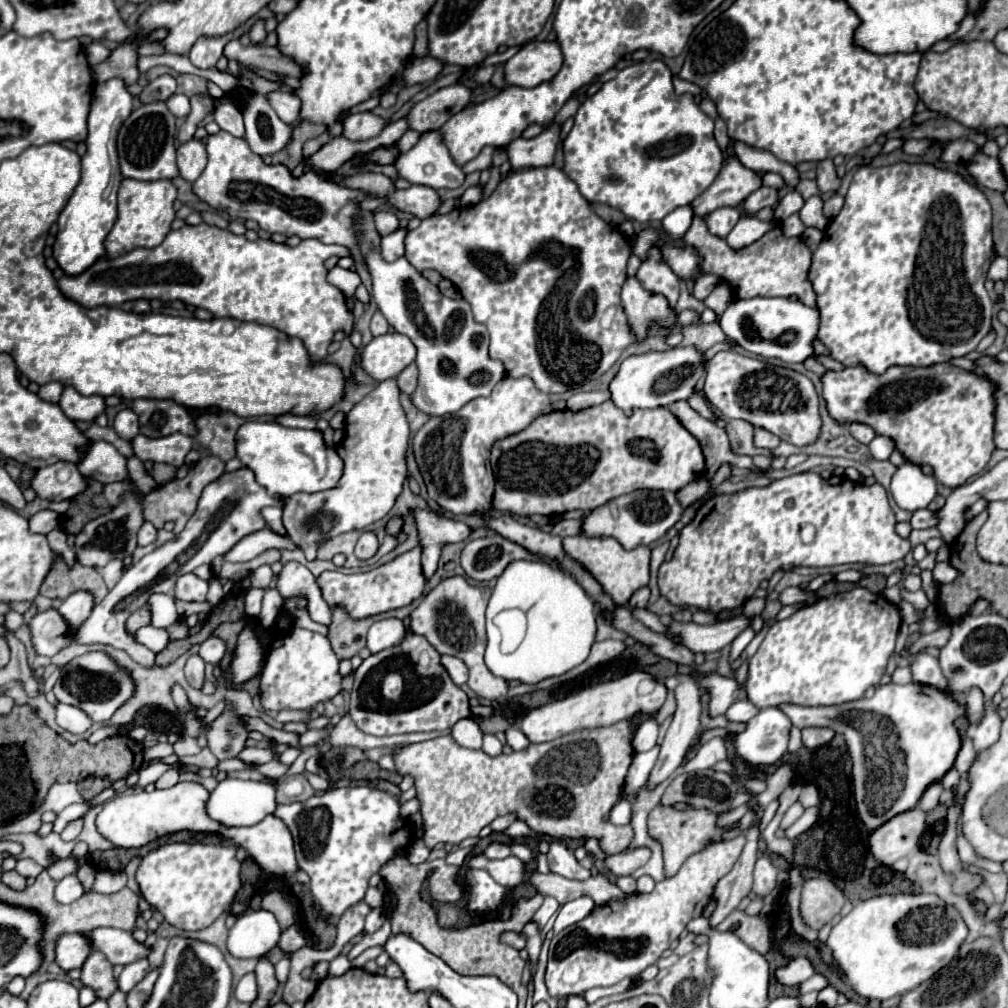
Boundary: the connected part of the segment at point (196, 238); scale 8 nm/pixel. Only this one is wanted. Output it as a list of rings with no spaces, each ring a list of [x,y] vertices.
[[[201,222],[199,226],[183,226],[179,230],[171,230],[161,246],[137,248],[115,260],[101,258],[77,276],[63,276],[59,280],[59,288],[67,298],[79,302],[85,308],[119,306],[127,300],[139,298],[163,298],[181,300],[189,306],[209,310],[215,318],[237,318],[265,324],[285,332],[287,336],[301,338],[309,352],[311,364],[315,364],[327,356],[327,346],[331,344],[335,332],[345,330],[345,334],[351,334],[353,316],[345,306],[345,296],[337,286],[327,282],[327,268],[323,266],[329,256],[345,256],[345,252],[349,252],[345,246],[327,246],[319,240],[301,240],[301,244],[295,248],[287,244],[275,244],[273,240],[249,242],[245,236],[235,236],[229,230]]]

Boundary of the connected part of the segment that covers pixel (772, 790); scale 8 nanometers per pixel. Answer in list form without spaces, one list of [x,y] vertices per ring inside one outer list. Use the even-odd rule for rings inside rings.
[[[785,764],[785,766],[779,766],[769,778],[767,778],[767,790],[763,792],[763,794],[757,794],[757,802],[761,804],[761,809],[757,813],[757,818],[753,820],[750,826],[757,824],[761,821],[763,817],[763,812],[765,811],[765,806],[771,802],[771,800],[775,800],[789,784],[791,784],[791,778],[793,778],[793,772],[791,772],[791,768],[789,768],[789,764]]]

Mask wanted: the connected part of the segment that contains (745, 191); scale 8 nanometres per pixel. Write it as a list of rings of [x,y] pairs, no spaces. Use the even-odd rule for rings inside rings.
[[[727,156],[715,182],[701,196],[697,196],[691,206],[697,216],[705,218],[723,206],[737,208],[757,188],[761,188],[761,176],[745,168],[737,156]]]

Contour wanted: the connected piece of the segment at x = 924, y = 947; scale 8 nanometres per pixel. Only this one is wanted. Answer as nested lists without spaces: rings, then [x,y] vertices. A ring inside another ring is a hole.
[[[885,894],[861,900],[831,930],[827,946],[853,990],[869,1000],[901,996],[939,972],[967,938],[967,926],[953,906],[933,894]]]

